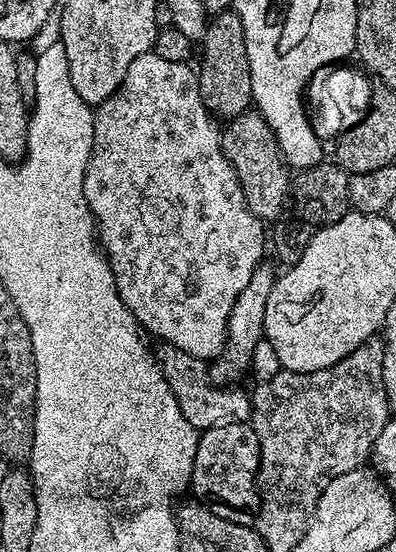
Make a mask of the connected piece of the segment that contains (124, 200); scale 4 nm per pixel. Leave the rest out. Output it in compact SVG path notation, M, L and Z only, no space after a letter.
M154 51L134 58L134 62L130 62L130 70L126 70L126 78L120 83L120 89L101 102L95 109L92 121L94 122L94 138L92 153L84 175L84 197L92 212L92 218L96 221L98 243L108 258L108 265L116 279L118 294L145 333L153 332L158 338L157 341L173 344L178 350L186 354L194 354L194 358L199 360L211 361L224 348L230 310L234 310L234 302L238 302L238 294L246 290L250 282L250 274L254 274L254 270L265 259L265 225L246 206L242 186L220 145L221 129L200 97L200 82L193 65L182 61L167 61L160 58Z

